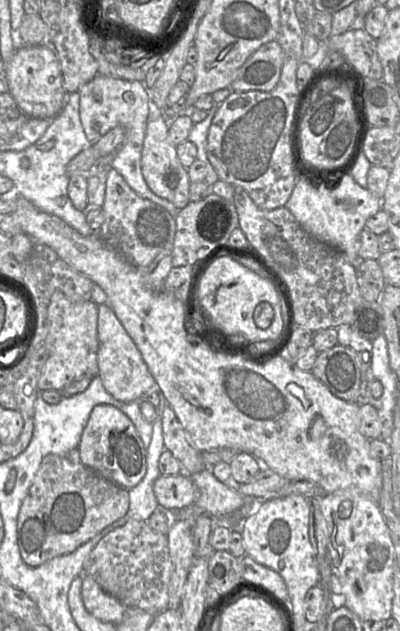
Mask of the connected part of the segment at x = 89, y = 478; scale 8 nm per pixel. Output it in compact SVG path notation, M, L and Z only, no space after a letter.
M50 454L43 458L39 470L35 475L29 492L22 502L17 520L17 541L23 561L31 567L37 567L57 556L69 554L79 546L100 533L105 527L124 517L129 509L129 490L121 488L111 480L108 480L82 463L74 464L66 456Z

